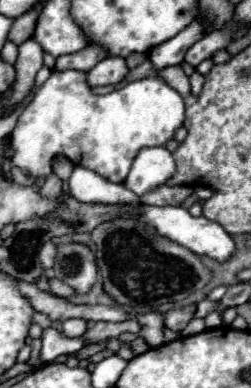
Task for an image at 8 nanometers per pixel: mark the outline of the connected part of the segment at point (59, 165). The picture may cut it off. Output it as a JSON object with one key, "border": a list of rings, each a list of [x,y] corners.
{"border":[[[56,156],[52,160],[52,170],[60,176],[60,180],[68,180],[70,174],[72,174],[72,170],[74,170],[74,164],[66,156]]]}

